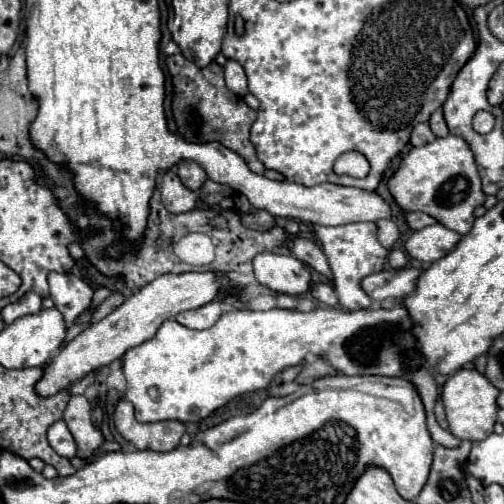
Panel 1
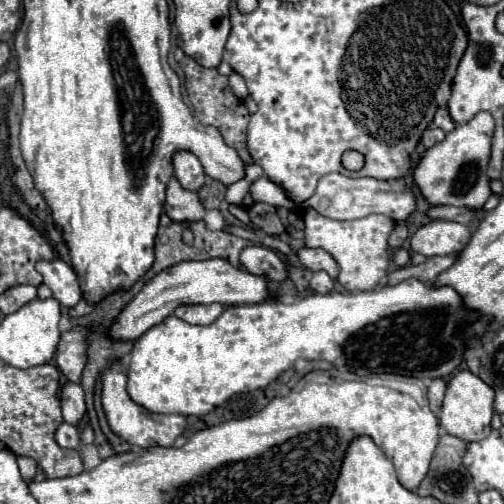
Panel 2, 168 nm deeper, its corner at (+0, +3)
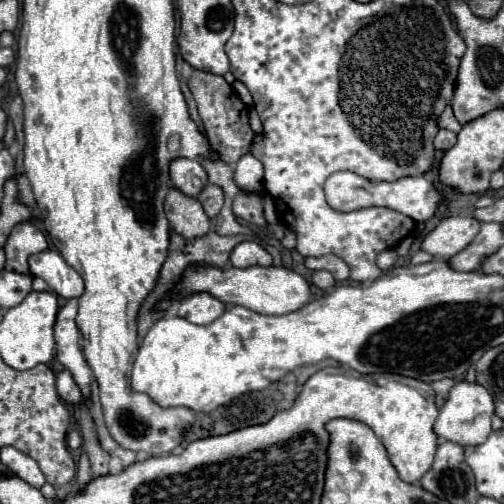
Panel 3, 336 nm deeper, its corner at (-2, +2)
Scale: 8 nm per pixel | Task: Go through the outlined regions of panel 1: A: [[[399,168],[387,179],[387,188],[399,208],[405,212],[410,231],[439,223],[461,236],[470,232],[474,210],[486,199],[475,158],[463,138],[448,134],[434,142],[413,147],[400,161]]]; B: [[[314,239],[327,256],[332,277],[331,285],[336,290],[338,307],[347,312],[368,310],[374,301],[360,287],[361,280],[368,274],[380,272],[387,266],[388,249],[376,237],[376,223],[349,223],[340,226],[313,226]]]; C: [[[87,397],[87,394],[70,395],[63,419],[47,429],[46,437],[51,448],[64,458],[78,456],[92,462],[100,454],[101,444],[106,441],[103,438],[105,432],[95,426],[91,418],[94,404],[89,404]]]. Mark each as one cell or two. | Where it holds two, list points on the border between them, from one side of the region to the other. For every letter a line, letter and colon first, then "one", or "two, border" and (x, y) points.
A: two, border (405, 213), (407, 211), (422, 211), (436, 222)
B: one
C: two, border (61, 419), (66, 423), (75, 442), (76, 455)

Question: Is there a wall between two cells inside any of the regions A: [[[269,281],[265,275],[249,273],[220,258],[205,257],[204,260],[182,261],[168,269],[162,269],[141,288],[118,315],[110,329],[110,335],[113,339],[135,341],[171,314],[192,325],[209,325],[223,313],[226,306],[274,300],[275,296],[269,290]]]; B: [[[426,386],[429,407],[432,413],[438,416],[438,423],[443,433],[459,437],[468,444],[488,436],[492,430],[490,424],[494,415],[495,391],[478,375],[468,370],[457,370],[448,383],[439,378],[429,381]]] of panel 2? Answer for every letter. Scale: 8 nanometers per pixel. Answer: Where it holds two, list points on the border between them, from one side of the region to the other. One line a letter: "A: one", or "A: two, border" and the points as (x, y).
A: two, border (225, 306), (218, 302), (180, 304), (173, 311), (174, 313)
B: two, border (448, 383), (444, 391), (438, 416)

